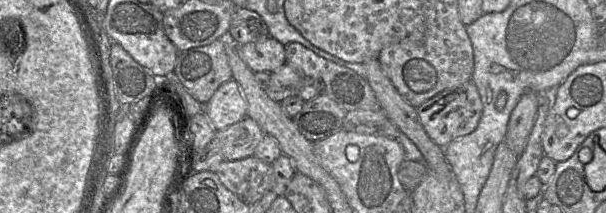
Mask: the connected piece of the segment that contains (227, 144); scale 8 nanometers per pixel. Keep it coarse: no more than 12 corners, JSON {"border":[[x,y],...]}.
{"border":[[246,116],[217,130],[224,161],[254,156],[264,135]]}

